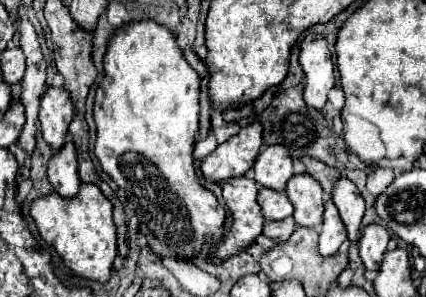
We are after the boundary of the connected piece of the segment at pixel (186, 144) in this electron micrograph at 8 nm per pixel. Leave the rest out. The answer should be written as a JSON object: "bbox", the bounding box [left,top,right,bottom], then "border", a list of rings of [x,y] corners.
{"bbox":[93,20,225,262],"border":[[[153,20],[131,22],[115,30],[103,58],[105,78],[97,86],[93,116],[97,124],[95,156],[119,188],[127,190],[139,218],[139,232],[145,244],[159,256],[173,256],[191,262],[201,248],[217,244],[225,230],[225,210],[215,194],[199,184],[193,164],[193,144],[199,130],[199,76],[183,58],[175,36]]]}

